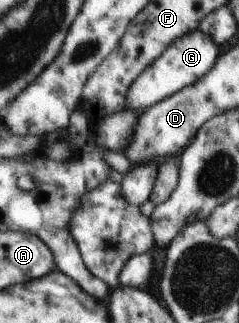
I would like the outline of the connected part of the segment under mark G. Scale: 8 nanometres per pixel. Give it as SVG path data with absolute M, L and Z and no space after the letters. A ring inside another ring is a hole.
M199 29L183 34L133 82L133 86L129 88L127 109L146 109L161 102L165 97L170 97L181 89L196 84L200 78L209 73L209 70L212 70L213 64L217 64L215 62L217 56L219 56L219 48L209 40L209 36L199 32Z

